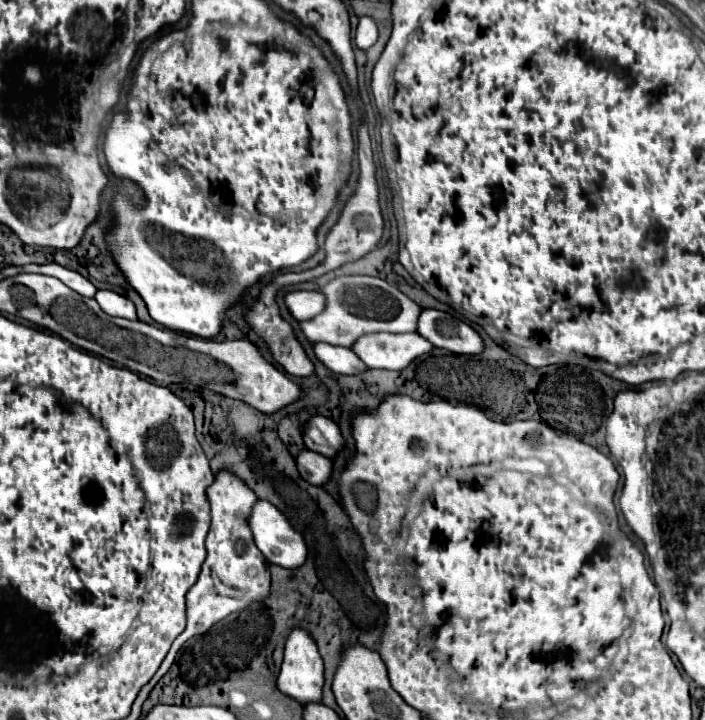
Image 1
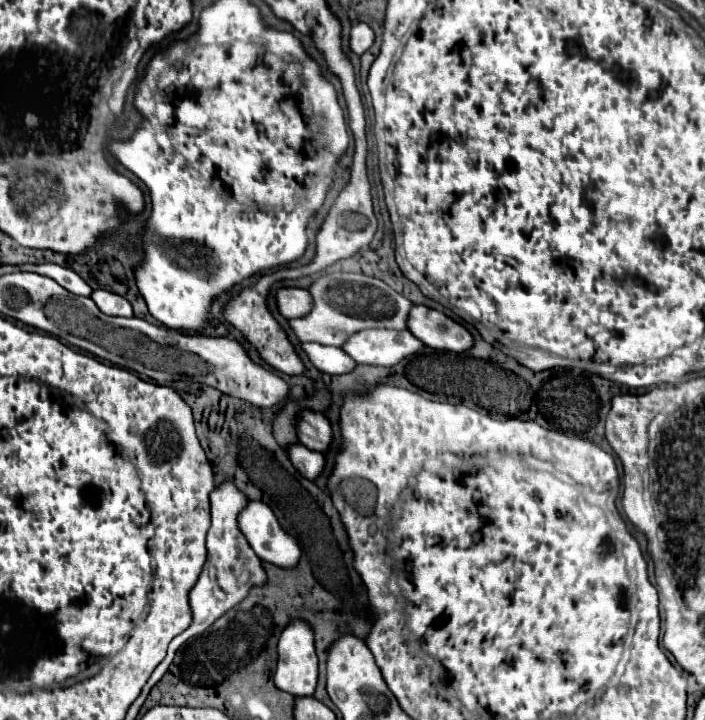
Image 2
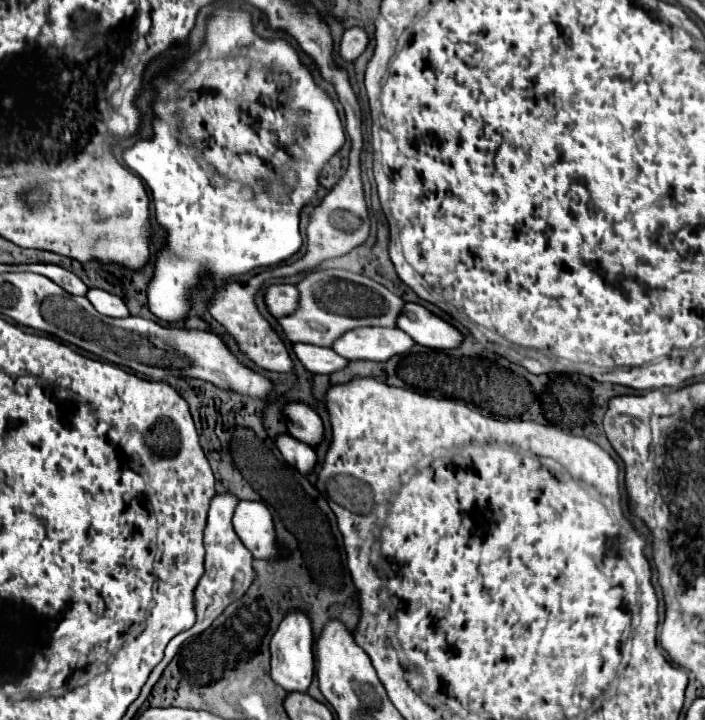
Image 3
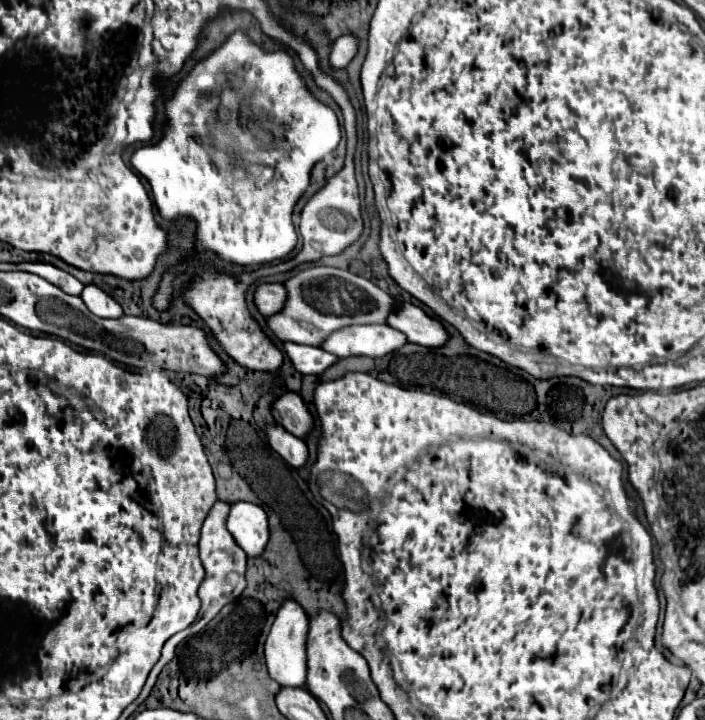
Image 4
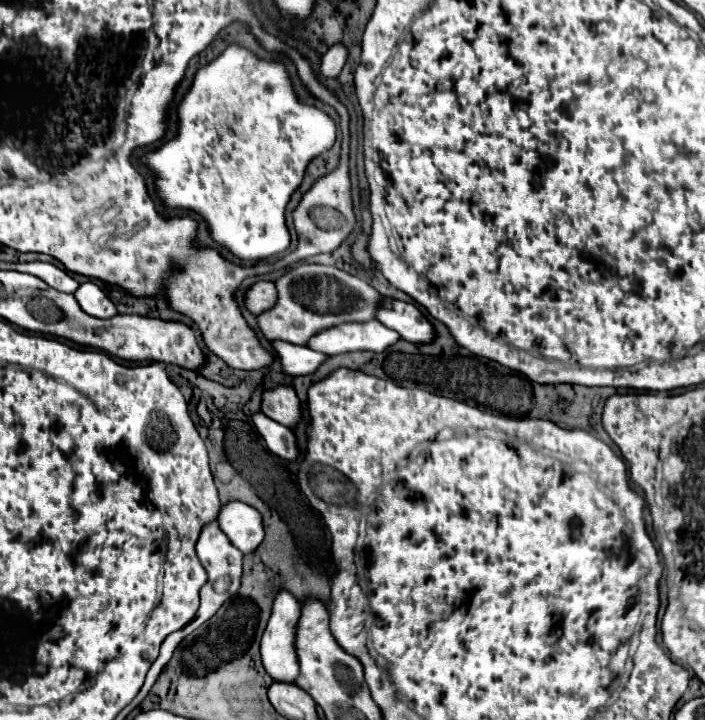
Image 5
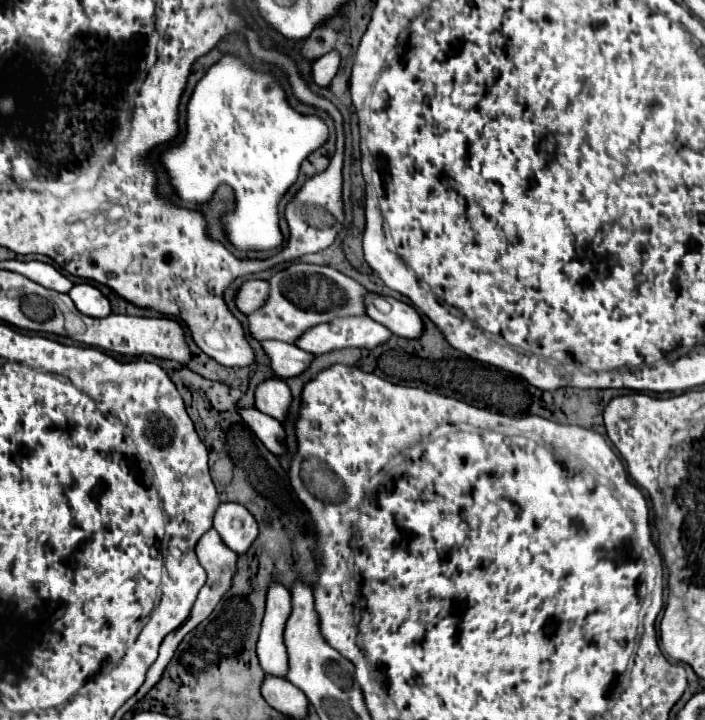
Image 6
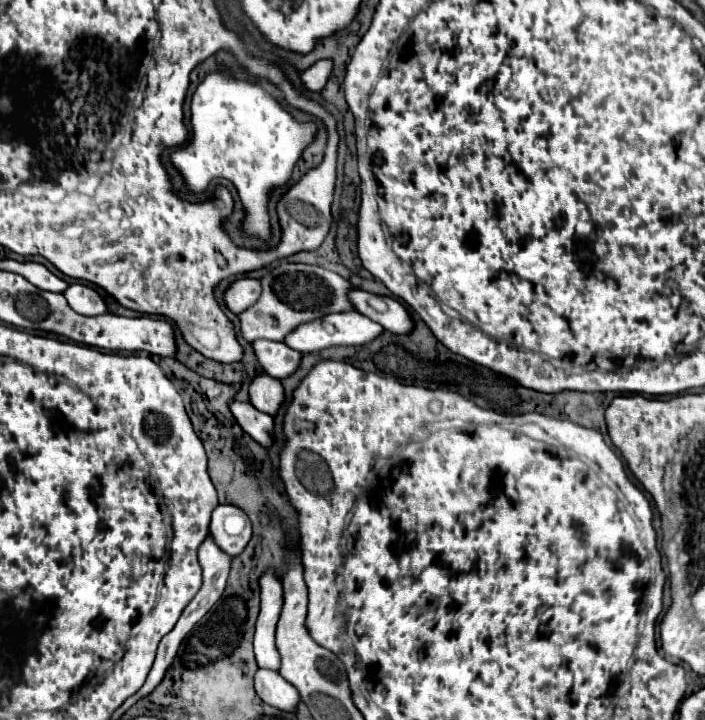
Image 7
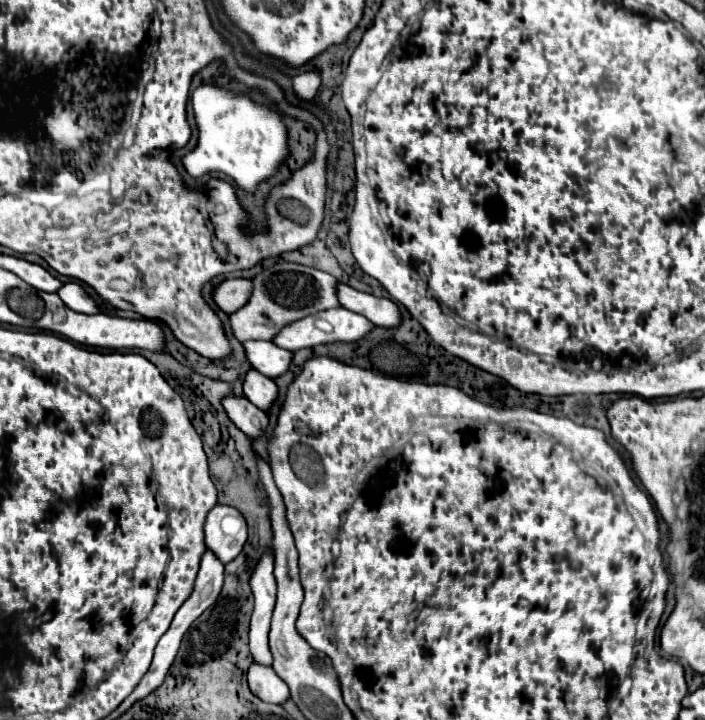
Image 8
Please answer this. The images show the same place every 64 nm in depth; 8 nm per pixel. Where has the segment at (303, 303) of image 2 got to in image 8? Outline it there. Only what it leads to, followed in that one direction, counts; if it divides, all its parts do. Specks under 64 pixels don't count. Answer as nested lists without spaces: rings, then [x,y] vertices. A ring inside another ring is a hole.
[[[230,278],[220,282],[214,292],[212,292],[212,300],[216,302],[216,306],[226,312],[232,314],[238,308],[244,306],[244,302],[248,302],[252,292],[252,282],[250,280],[242,280],[242,278]]]

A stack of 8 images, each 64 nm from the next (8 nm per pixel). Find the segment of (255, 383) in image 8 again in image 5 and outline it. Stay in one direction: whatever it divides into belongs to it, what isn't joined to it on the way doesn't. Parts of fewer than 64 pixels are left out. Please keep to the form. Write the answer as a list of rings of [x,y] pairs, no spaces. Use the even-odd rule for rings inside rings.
[[[276,386],[262,392],[262,412],[282,426],[294,428],[300,420],[300,402],[290,386]]]

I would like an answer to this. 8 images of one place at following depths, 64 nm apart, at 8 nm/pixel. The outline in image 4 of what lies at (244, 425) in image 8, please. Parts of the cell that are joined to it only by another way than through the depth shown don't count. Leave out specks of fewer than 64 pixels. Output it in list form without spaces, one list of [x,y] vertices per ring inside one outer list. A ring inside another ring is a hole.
[[[266,424],[266,436],[268,436],[268,444],[270,448],[280,454],[290,466],[294,468],[302,468],[308,462],[308,448],[306,444],[292,436],[286,428],[282,428],[280,424]]]

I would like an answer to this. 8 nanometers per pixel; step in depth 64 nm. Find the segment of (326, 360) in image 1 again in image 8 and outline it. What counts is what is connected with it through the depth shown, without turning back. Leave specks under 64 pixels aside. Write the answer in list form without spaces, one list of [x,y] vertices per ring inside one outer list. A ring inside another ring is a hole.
[[[244,342],[246,360],[250,360],[250,366],[258,370],[260,374],[268,378],[282,376],[292,360],[292,352],[278,348],[274,342]]]

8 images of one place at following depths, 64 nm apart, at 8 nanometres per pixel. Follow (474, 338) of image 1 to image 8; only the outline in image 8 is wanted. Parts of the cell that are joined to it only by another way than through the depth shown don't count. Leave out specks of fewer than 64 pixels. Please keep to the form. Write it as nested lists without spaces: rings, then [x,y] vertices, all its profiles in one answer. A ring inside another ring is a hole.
[[[342,282],[336,284],[336,296],[340,300],[340,306],[344,306],[350,312],[366,316],[374,326],[390,328],[390,326],[400,324],[400,310],[392,300],[358,292],[352,286],[342,284]]]

